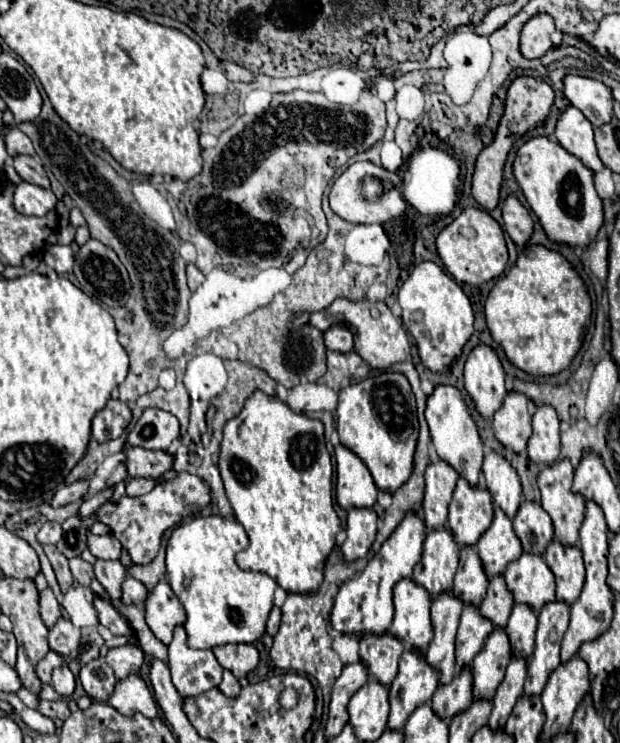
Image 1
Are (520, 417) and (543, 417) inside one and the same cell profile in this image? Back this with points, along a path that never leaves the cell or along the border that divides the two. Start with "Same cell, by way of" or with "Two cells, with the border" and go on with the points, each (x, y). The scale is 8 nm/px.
Two cells, with the border (527, 451), (527, 443), (532, 433), (532, 410)

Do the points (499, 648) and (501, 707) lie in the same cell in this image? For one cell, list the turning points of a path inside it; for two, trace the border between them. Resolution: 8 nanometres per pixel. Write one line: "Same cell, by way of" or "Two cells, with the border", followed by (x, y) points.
Two cells, with the border (491, 699), (494, 697), (500, 682), (504, 679), (506, 668), (513, 655)

